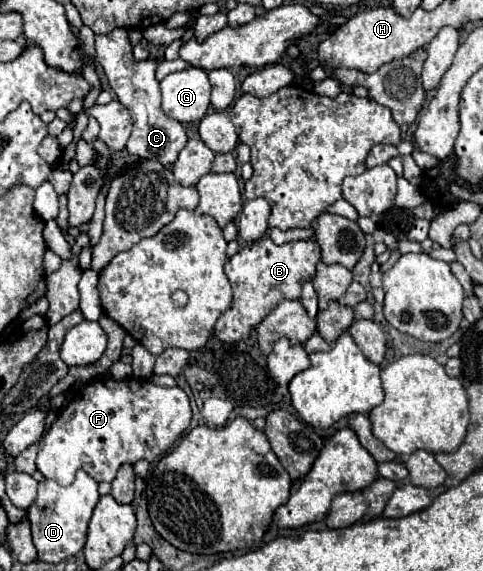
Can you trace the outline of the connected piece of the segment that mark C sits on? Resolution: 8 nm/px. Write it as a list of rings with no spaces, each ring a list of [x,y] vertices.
[[[115,27],[107,35],[97,35],[95,49],[97,49],[95,59],[105,69],[111,89],[115,91],[119,103],[129,109],[129,115],[135,123],[133,133],[127,141],[127,151],[141,159],[155,159],[163,165],[175,163],[179,151],[187,143],[187,133],[179,121],[167,117],[161,111],[161,91],[159,91],[159,81],[155,79],[159,59],[137,61],[133,57],[133,45],[129,41],[128,30],[121,27]]]

